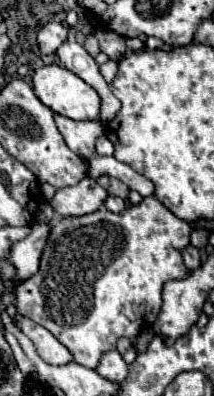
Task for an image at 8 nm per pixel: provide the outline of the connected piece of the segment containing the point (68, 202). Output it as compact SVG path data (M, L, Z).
M85 176L79 184L67 186L65 190L57 190L51 206L59 216L85 216L93 214L107 198L107 192L89 176Z

